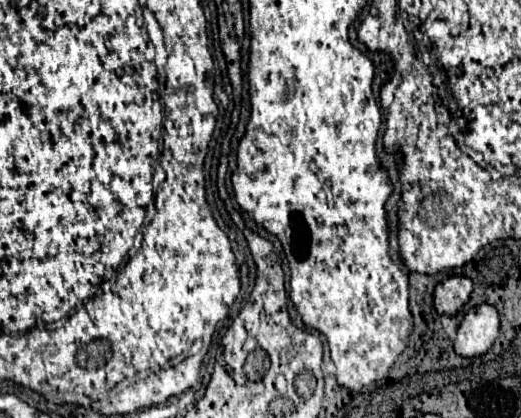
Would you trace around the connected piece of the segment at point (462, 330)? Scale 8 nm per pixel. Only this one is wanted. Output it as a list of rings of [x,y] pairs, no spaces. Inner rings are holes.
[[[483,303],[467,311],[453,341],[457,355],[479,357],[485,355],[499,335],[499,313],[493,305]]]

